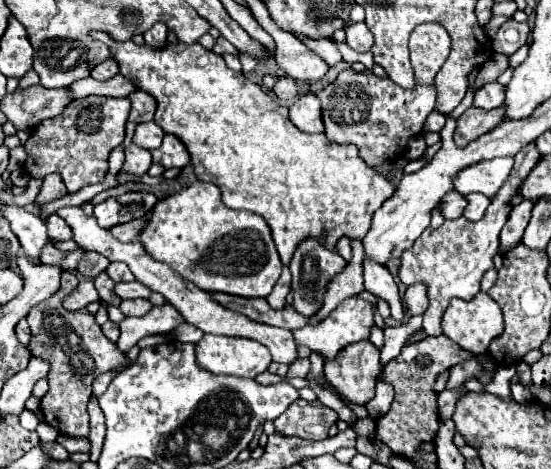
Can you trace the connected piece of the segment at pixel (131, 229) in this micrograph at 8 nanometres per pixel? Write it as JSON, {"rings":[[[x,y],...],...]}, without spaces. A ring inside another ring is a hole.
{"rings":[[[138,218],[138,220],[132,220],[132,222],[126,222],[126,224],[118,224],[118,226],[112,226],[110,228],[110,234],[120,240],[120,242],[132,242],[138,232],[144,228],[144,218]]]}

